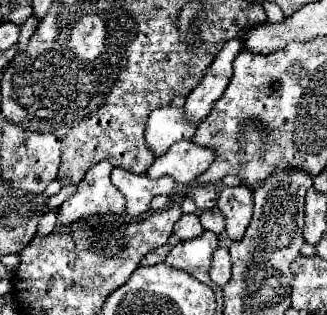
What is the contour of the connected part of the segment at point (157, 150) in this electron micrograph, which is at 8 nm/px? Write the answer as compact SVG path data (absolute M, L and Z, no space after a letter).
M162 107L154 109L146 123L146 145L154 153L154 157L162 157L174 143L182 139L192 139L196 127L182 119L182 109L176 107Z

